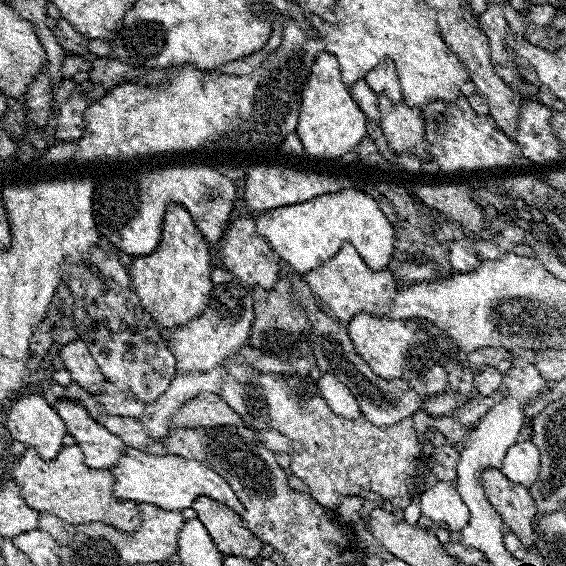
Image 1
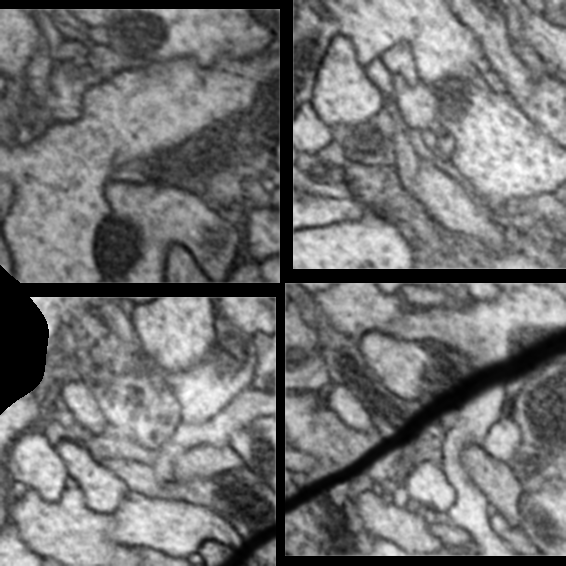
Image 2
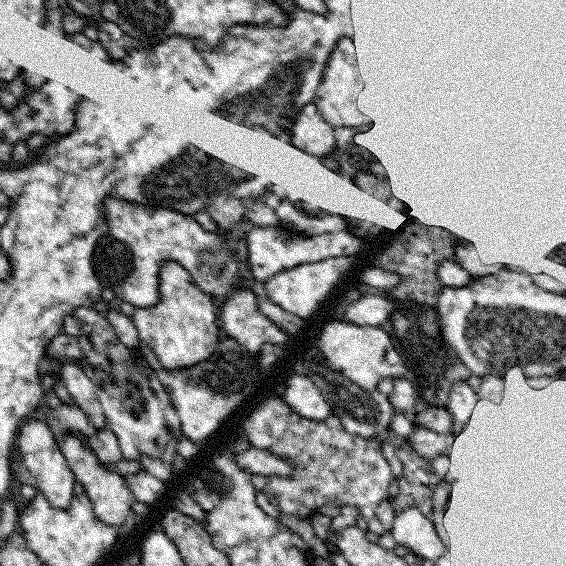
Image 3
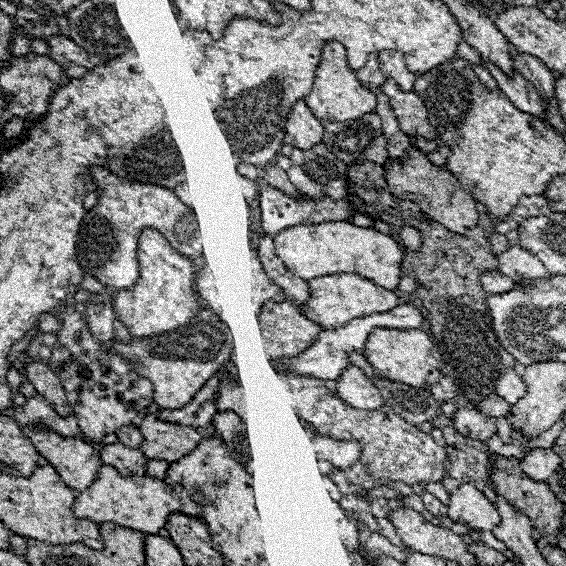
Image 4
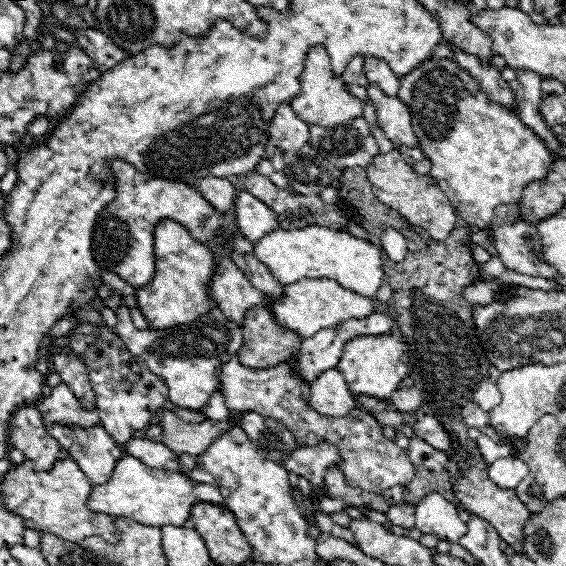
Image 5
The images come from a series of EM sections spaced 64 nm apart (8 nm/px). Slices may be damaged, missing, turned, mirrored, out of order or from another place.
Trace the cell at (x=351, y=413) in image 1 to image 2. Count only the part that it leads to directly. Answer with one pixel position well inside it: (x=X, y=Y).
(x=354, y=415)

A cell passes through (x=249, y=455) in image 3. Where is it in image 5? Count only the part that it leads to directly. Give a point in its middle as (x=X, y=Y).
(x=311, y=462)

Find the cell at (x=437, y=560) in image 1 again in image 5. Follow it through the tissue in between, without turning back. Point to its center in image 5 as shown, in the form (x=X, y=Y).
(x=397, y=551)

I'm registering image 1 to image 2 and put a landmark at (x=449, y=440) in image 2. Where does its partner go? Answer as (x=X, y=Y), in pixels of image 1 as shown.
(x=464, y=461)

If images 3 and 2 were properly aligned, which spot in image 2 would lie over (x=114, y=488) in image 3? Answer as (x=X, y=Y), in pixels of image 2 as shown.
(x=106, y=479)

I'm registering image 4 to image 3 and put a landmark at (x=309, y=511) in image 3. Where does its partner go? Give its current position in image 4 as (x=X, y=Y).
(x=370, y=493)

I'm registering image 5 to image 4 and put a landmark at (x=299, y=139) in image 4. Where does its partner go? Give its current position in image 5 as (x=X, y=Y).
(x=285, y=143)

